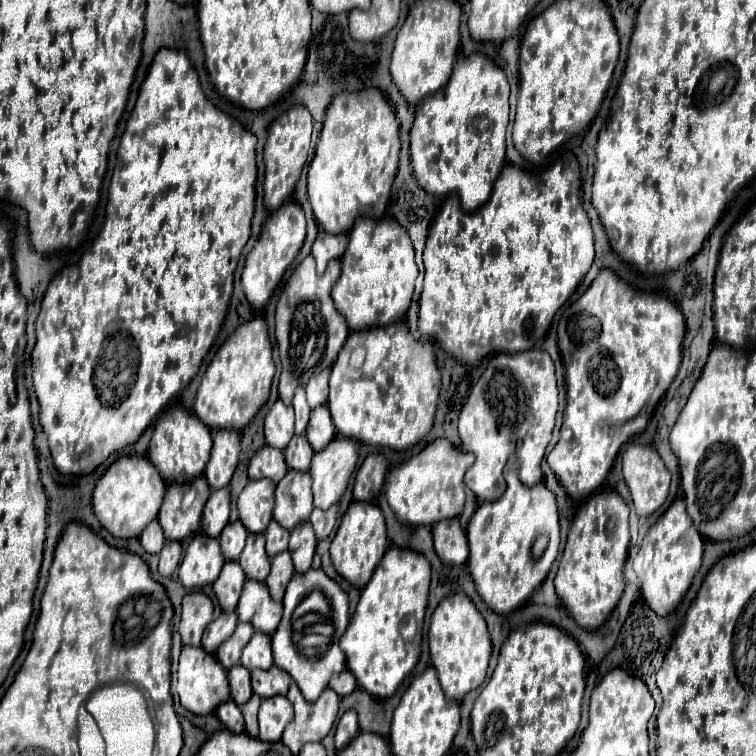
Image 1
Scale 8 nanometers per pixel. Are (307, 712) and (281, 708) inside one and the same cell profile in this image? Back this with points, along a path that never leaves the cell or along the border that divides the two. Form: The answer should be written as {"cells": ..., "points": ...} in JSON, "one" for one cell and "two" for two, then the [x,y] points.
{"cells":"two","points":[[281,740],[285,727],[287,727],[289,723],[292,723],[292,720],[294,719],[294,709],[291,705],[291,702],[287,699],[287,696]]}

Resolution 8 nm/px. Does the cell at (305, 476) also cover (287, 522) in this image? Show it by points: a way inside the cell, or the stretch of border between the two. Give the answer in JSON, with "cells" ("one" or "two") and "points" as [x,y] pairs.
{"cells":"one","points":[[295,514]]}

